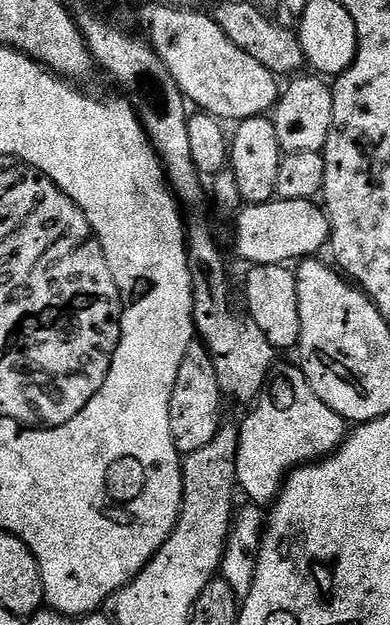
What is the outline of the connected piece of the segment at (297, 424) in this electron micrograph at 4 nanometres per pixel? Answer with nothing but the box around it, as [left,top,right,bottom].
[236,363,350,509]

